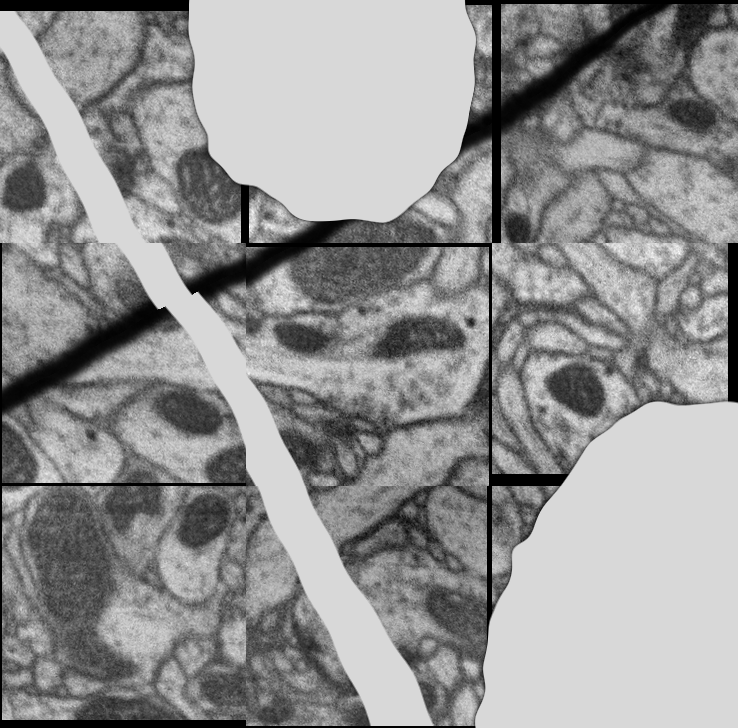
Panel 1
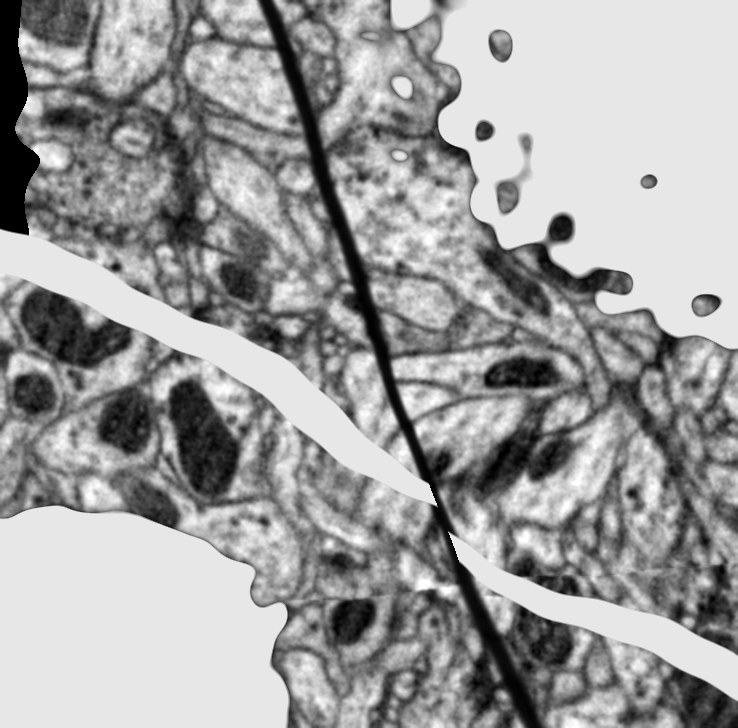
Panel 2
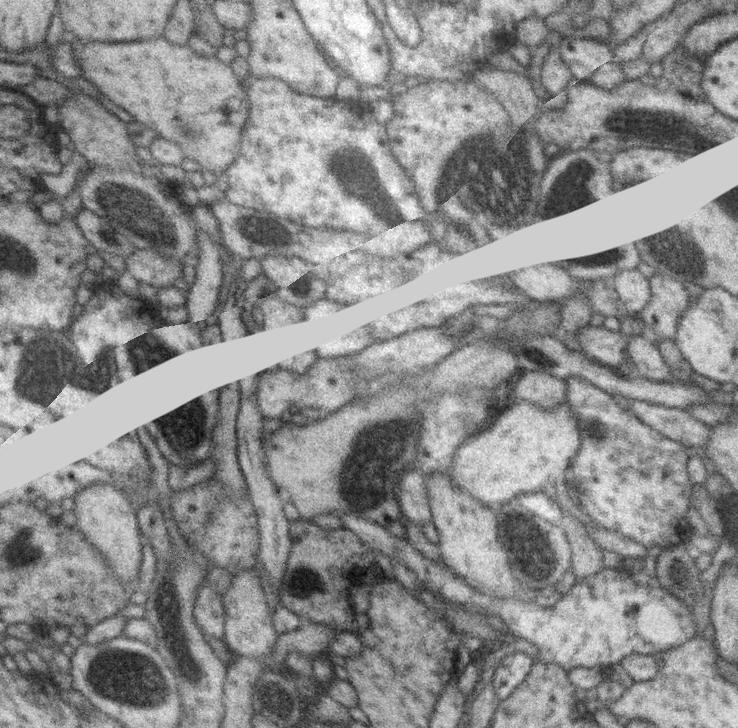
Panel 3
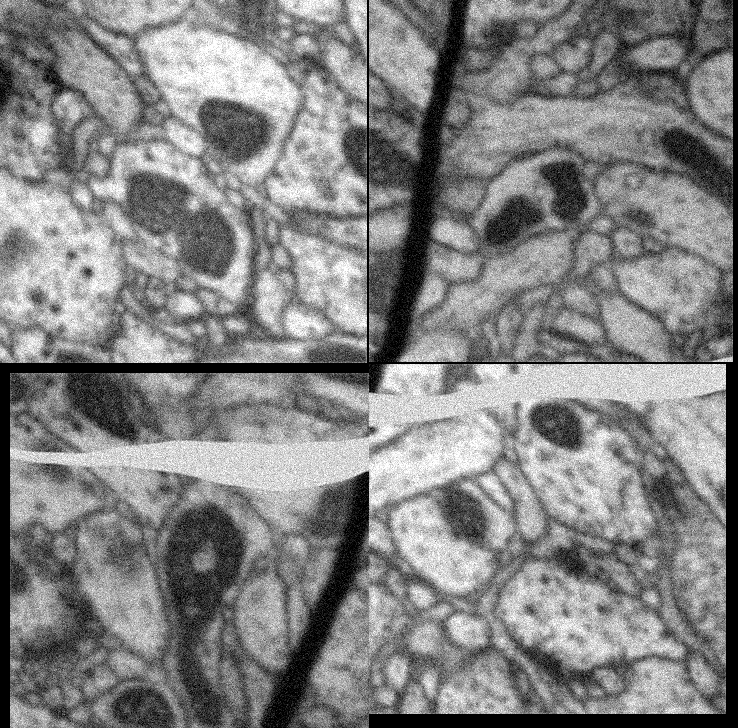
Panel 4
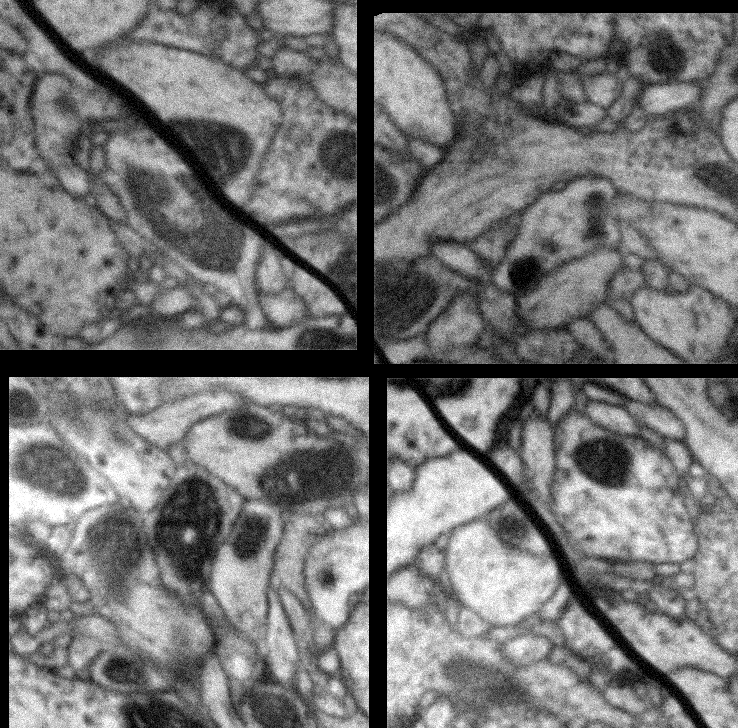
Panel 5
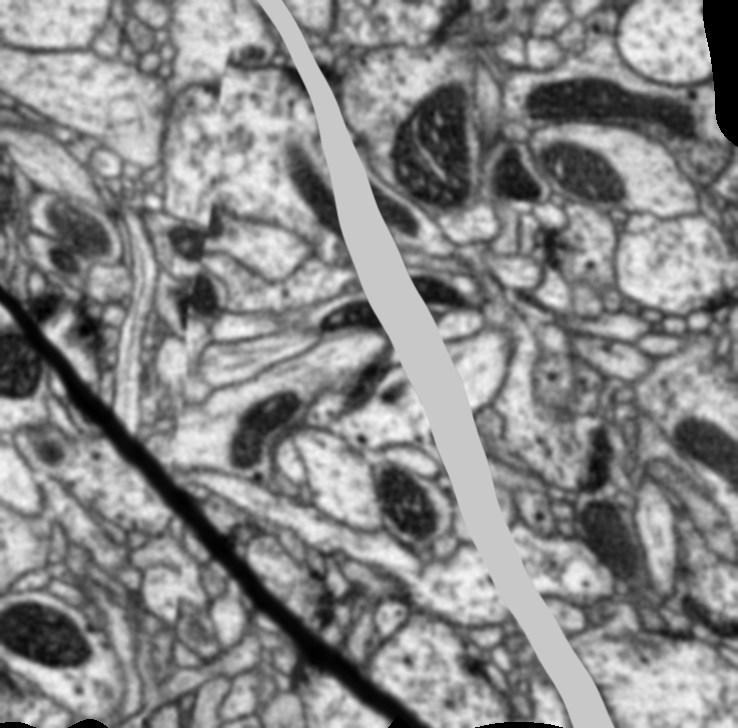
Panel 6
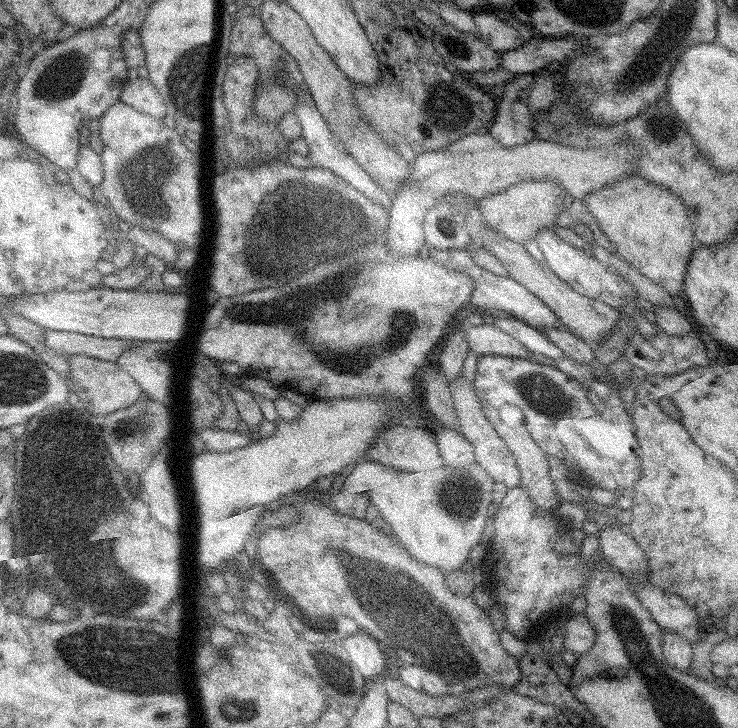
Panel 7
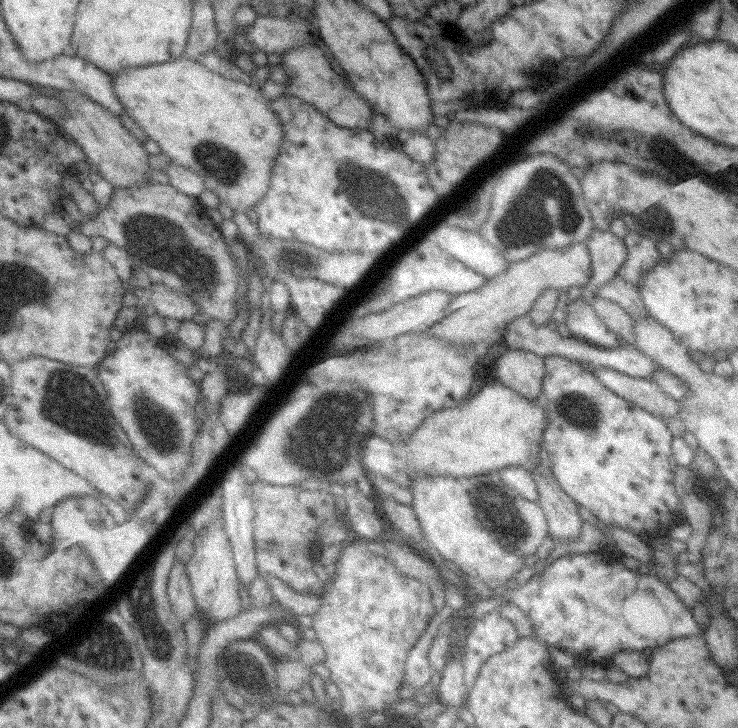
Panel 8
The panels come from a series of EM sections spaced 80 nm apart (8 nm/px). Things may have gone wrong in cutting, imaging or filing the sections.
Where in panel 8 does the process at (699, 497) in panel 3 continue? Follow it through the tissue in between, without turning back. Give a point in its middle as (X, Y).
(697, 513)

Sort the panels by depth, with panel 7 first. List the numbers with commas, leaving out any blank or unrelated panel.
7, 1, 5, 4, 8, 3, 6, 2

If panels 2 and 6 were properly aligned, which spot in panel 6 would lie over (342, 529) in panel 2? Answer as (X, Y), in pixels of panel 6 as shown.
(182, 470)

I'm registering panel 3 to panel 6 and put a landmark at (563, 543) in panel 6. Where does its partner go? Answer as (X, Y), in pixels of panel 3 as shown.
(643, 595)

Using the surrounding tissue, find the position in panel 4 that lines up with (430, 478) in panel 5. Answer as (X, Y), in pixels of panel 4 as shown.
(373, 466)

